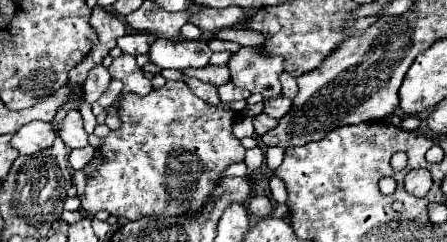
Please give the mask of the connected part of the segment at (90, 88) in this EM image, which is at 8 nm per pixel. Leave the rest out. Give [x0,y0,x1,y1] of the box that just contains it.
[84,65,112,103]

